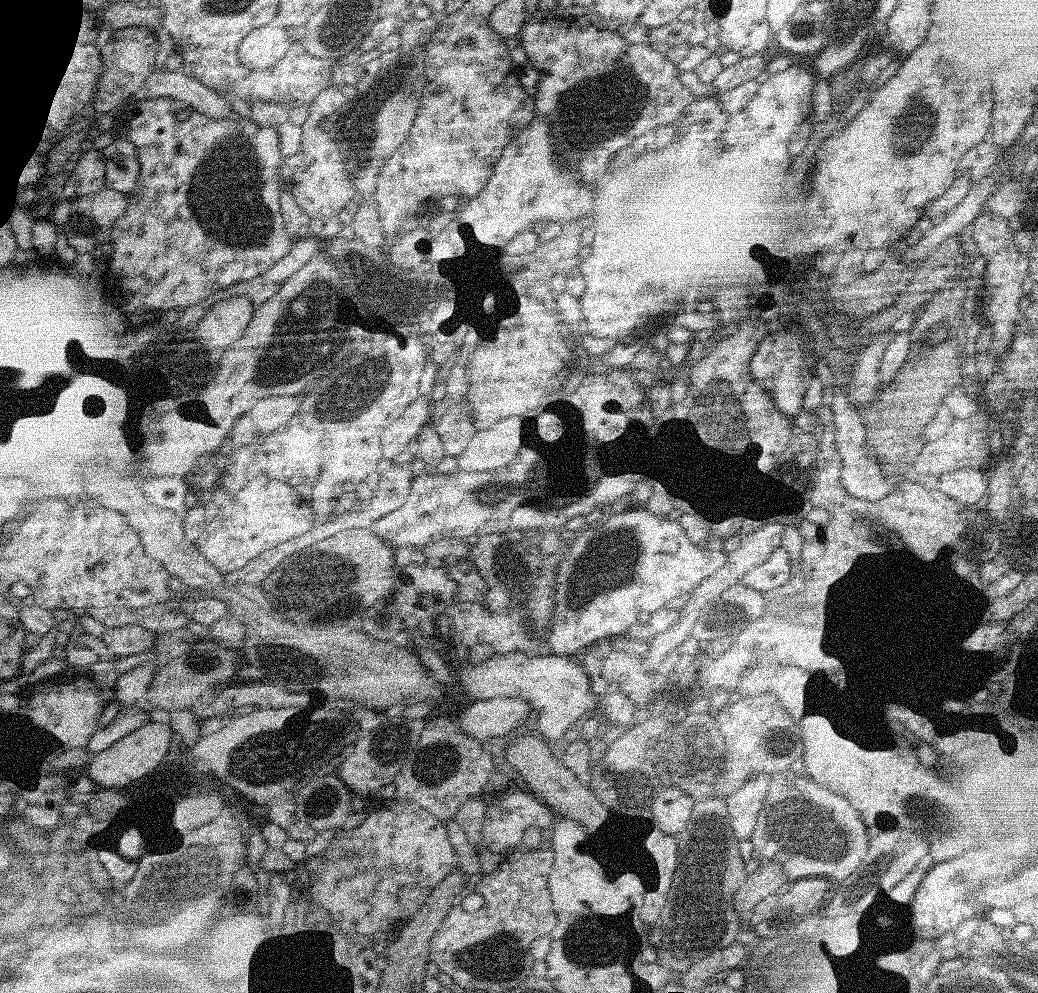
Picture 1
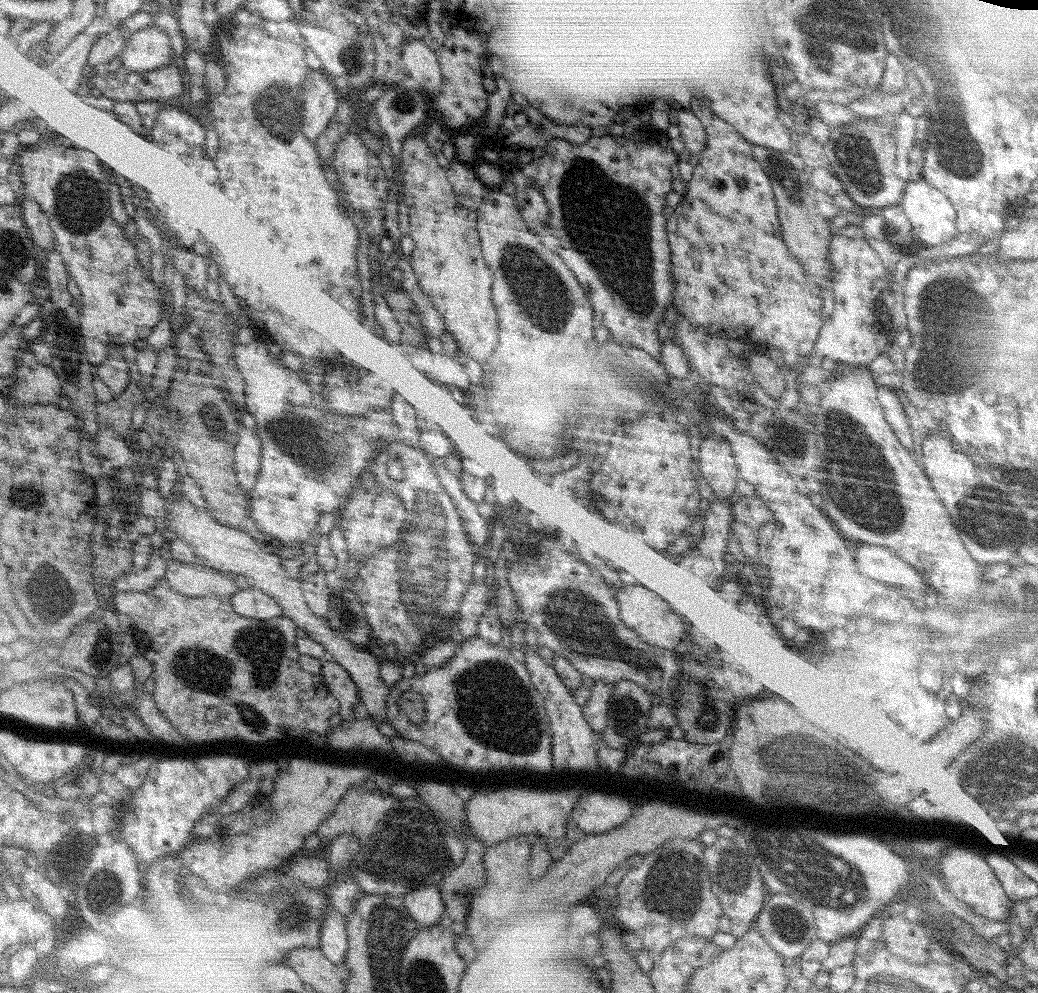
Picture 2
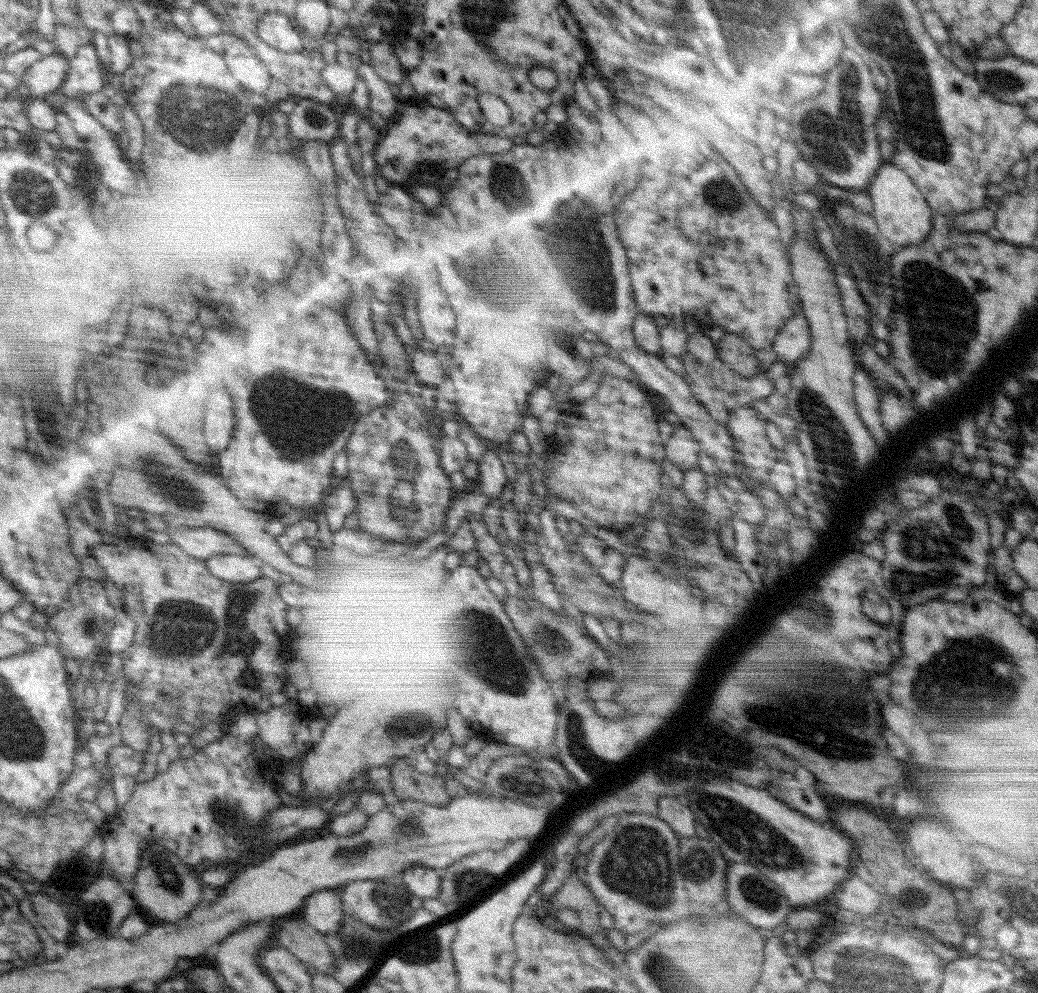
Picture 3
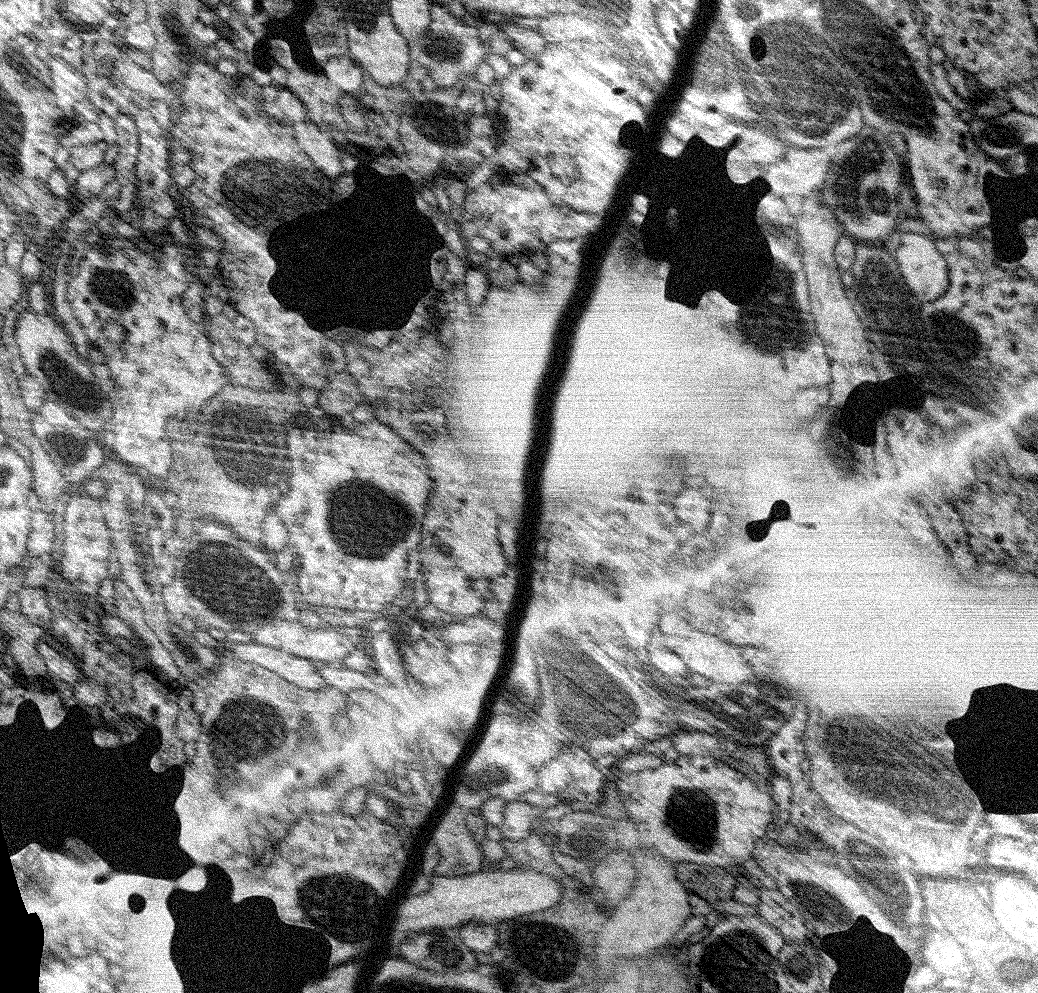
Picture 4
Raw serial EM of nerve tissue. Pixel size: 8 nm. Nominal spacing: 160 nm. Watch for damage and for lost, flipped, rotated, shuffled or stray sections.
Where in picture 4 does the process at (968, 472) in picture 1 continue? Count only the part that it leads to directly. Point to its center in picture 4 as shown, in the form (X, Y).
(293, 638)

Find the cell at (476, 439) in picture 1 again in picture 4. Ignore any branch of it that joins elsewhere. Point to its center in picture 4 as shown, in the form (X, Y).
(705, 654)

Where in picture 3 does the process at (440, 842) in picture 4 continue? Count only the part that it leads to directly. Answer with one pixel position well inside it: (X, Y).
(408, 785)

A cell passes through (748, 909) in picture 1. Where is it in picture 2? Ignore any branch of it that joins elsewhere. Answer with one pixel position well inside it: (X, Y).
(319, 973)

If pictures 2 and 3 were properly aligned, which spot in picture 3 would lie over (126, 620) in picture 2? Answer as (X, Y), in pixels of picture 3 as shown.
(114, 583)

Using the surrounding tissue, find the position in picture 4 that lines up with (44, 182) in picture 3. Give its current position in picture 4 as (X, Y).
(118, 274)

